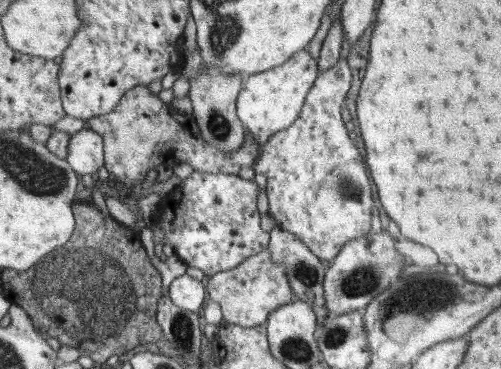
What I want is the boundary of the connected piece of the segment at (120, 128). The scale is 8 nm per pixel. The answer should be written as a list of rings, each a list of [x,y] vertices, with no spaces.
[[[147,85],[135,86],[123,96],[119,107],[111,113],[91,118],[85,126],[102,135],[106,145],[105,167],[128,189],[146,179],[149,169],[159,165],[171,167],[178,162],[188,163],[194,170],[212,174],[237,175],[246,167],[252,171],[263,146],[247,131],[240,153],[221,151],[203,139],[193,115],[178,114],[170,102],[161,101],[157,94],[149,91]]]

